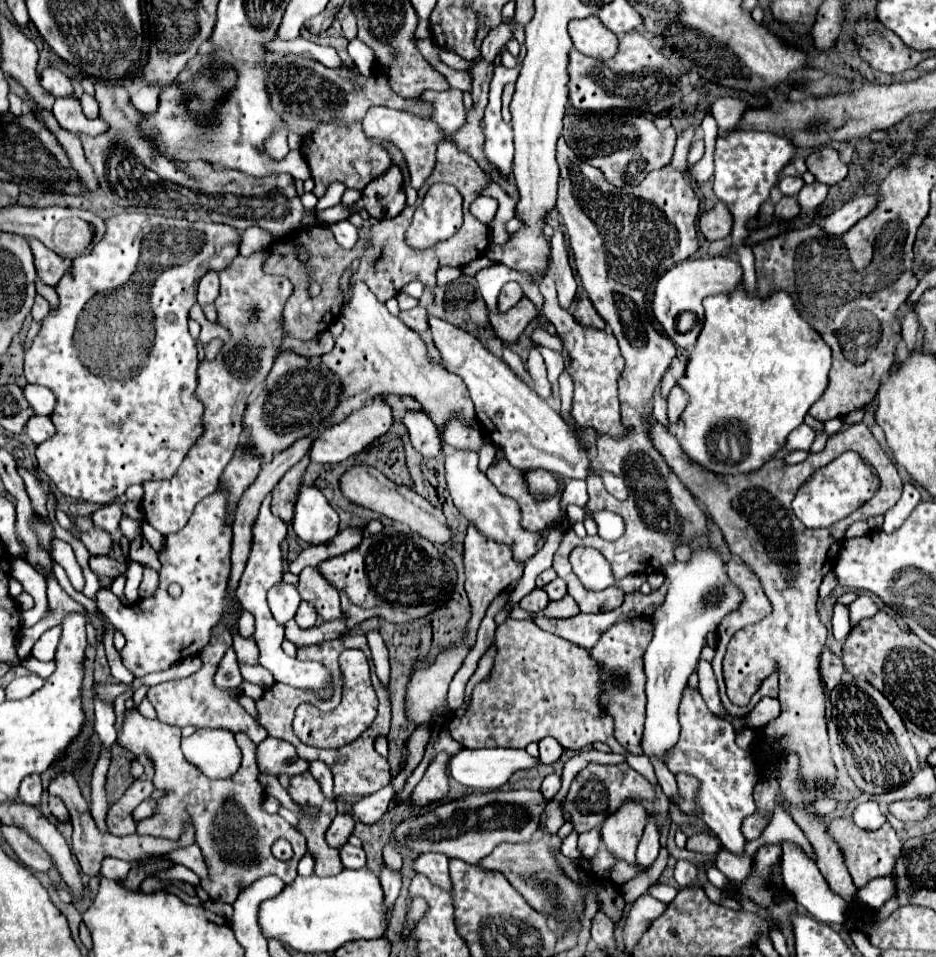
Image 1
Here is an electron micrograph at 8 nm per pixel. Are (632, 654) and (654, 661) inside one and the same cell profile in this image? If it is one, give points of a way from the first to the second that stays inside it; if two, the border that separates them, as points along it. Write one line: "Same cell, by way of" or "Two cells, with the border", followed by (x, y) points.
Two cells, with the border (641, 740), (644, 719), (646, 718), (644, 653), (649, 647), (652, 633), (654, 633), (654, 622), (651, 620), (651, 617)

